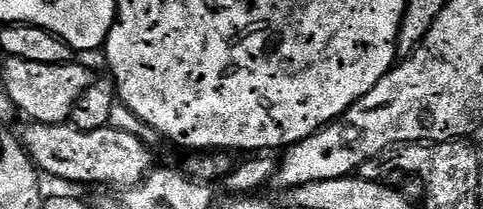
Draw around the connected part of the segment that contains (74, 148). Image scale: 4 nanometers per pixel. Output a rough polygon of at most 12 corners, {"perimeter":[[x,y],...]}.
{"perimeter":[[26,123],[20,140],[47,178],[146,180],[155,154],[111,127]]}

